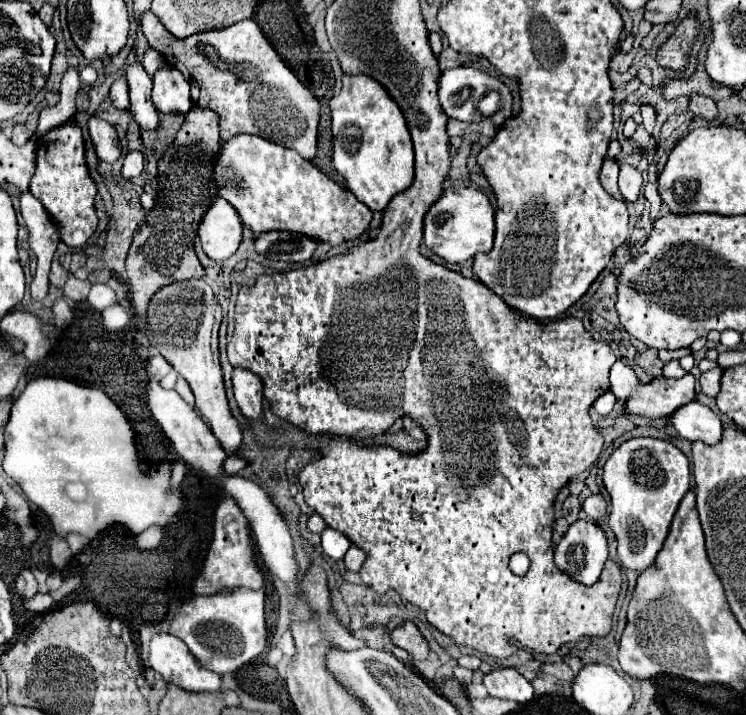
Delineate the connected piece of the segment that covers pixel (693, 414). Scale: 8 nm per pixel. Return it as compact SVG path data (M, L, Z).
M692 400L680 406L670 416L670 424L684 440L690 440L690 442L700 440L706 444L716 444L716 440L720 440L720 434L724 430L722 420L698 400Z

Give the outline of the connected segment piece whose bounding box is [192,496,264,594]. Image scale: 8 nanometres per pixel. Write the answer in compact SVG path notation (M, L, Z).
M224 496L220 500L220 504L216 506L212 542L210 542L208 554L202 562L202 570L192 584L192 592L194 594L214 594L222 588L236 588L236 586L258 590L258 588L264 586L264 574L260 572L260 568L256 564L254 542L252 542L252 536L250 536L248 520L240 512L238 504L232 498Z

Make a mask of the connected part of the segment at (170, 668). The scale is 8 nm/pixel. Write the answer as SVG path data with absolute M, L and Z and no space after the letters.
M156 634L150 642L150 656L148 656L150 668L154 668L168 684L176 684L184 690L190 692L216 692L220 690L222 678L216 672L208 672L206 668L202 668L200 664L196 664L196 658L188 652L188 648L172 634Z

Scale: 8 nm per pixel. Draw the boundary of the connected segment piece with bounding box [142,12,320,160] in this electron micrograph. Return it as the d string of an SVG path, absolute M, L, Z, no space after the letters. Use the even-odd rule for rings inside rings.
M152 12L144 14L142 18L144 34L154 50L158 50L166 62L174 68L178 68L184 78L190 82L192 88L192 100L200 108L210 108L220 116L220 136L222 140L230 140L238 134L254 134L270 138L272 142L278 142L286 148L294 148L304 160L312 160L316 154L316 132L318 132L318 112L320 102L316 96L296 78L296 74L284 64L284 60L276 54L272 44L266 40L258 24L248 18L240 20L238 24L232 24L224 30L210 30L210 32L198 32L184 40L178 40L172 36L166 26L154 16Z

